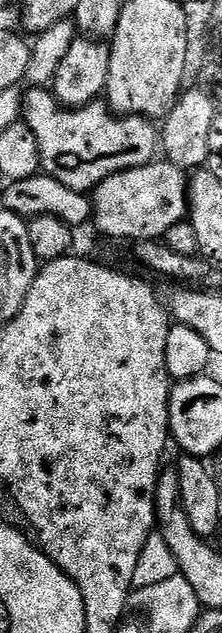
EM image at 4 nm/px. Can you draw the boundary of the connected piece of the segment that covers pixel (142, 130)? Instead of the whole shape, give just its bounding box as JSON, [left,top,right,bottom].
[22,88,155,192]

